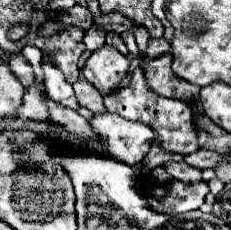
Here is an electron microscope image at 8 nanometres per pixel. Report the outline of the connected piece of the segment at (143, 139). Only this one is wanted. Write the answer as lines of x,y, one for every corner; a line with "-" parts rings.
102,113
94,115
90,125
106,141
106,145
98,145
98,141
90,143
90,147
110,157
118,157
118,161
126,161
126,165
140,163
152,147
152,129
144,123

